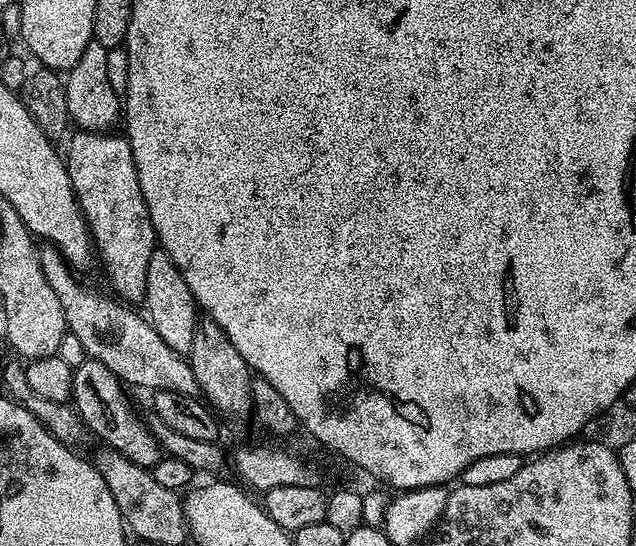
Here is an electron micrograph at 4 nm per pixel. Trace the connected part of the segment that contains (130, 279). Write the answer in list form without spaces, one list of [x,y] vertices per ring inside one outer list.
[[[76,131],[71,145],[65,148],[67,173],[73,182],[75,197],[87,219],[91,239],[95,241],[98,259],[115,287],[114,295],[131,306],[142,305],[145,294],[145,274],[149,258],[157,251],[157,237],[133,162],[133,150],[126,135],[111,136],[110,131]]]

